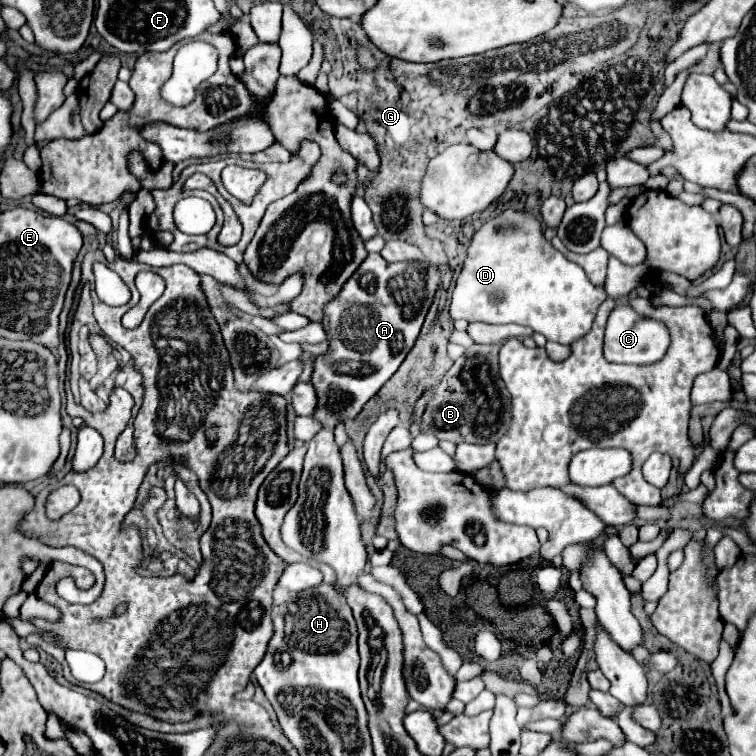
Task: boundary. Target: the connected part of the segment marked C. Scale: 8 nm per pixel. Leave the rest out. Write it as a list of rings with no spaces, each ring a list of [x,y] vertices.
[[[618,304],[610,312],[606,324],[606,336],[604,336],[604,350],[602,350],[608,362],[648,364],[660,360],[666,348],[668,348],[668,330],[662,322],[638,316],[628,304]]]

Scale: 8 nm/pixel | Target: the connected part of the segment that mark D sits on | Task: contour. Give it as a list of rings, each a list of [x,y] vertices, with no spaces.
[[[506,210],[506,212],[502,212],[500,216],[496,216],[496,218],[492,218],[490,222],[486,222],[486,224],[474,234],[474,238],[472,238],[472,242],[470,242],[470,246],[468,246],[466,264],[462,266],[462,272],[460,272],[458,282],[456,282],[456,288],[454,288],[454,292],[452,292],[450,314],[452,314],[454,320],[462,318],[462,320],[468,320],[468,322],[476,322],[476,320],[480,320],[480,322],[490,322],[490,324],[508,324],[508,322],[512,322],[512,324],[520,324],[520,326],[532,328],[534,332],[546,336],[546,340],[560,342],[560,344],[572,344],[572,342],[576,342],[578,338],[582,338],[584,334],[588,334],[588,330],[592,328],[592,322],[594,322],[594,318],[596,318],[596,312],[598,312],[598,308],[600,308],[600,304],[602,304],[604,300],[606,300],[604,288],[602,288],[602,286],[594,286],[594,284],[586,278],[586,272],[584,272],[576,262],[566,260],[558,250],[554,250],[554,246],[552,246],[550,242],[544,240],[544,236],[542,236],[542,232],[540,232],[540,222],[538,222],[536,216],[532,216],[532,214],[520,214],[520,212],[514,212],[514,210]]]

